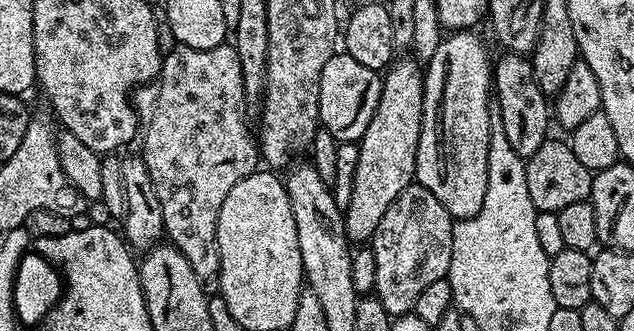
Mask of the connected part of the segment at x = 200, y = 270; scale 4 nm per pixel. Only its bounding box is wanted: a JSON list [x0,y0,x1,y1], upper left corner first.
[142,42,258,282]

